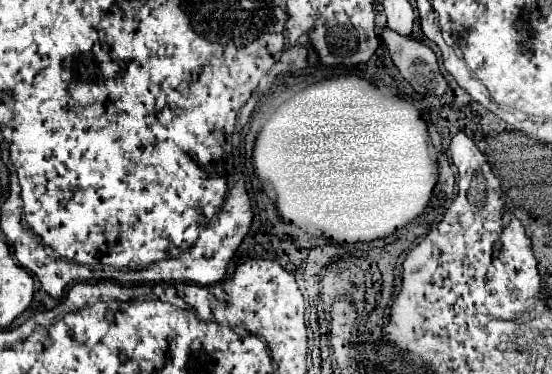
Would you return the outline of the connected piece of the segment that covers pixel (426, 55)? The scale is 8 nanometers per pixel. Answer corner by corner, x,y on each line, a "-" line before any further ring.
386,29
382,35
394,65
402,77
414,87
416,93
444,95
450,85
448,79
438,69
438,59
434,51
412,37
398,37
398,33

